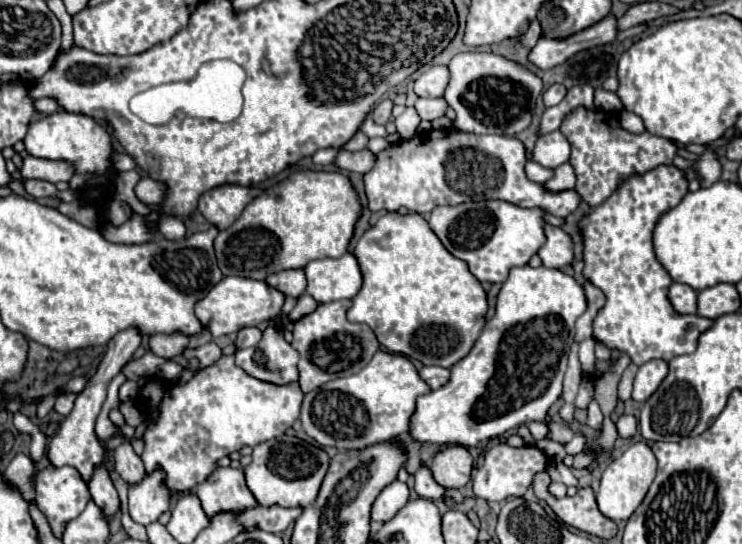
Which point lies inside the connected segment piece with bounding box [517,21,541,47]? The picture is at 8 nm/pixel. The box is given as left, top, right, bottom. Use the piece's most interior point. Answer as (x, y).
(530, 36)

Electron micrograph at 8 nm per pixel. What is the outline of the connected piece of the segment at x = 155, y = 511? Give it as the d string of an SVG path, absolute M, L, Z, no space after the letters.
M161 471L145 475L139 485L129 487L129 515L135 523L151 525L169 511L171 493L161 487Z

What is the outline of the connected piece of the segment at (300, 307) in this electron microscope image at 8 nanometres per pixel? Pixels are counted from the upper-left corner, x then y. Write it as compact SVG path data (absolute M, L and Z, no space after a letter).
M303 293L303 295L297 299L297 305L293 307L293 311L289 313L289 321L299 321L303 315L309 315L309 313L315 311L315 309L317 309L317 301L315 301L311 295Z

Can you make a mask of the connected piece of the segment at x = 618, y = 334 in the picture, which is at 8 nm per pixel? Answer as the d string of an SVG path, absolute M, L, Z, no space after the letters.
M659 165L647 173L635 173L623 179L611 197L607 197L601 205L591 207L591 211L583 215L577 223L583 237L583 261L585 261L583 275L605 295L605 305L593 319L593 337L609 349L625 351L635 365L643 365L651 359L671 361L677 355L693 353L693 347L697 347L697 335L701 335L701 331L709 329L713 323L711 319L699 315L681 315L673 309L667 297L669 285L673 281L655 259L651 243L653 227L659 215L675 207L687 191L689 183L683 169L677 169L675 165Z

